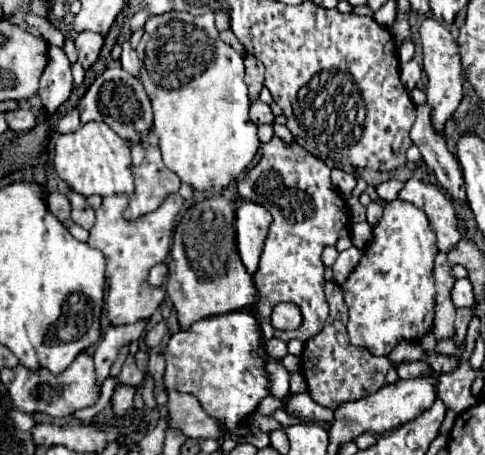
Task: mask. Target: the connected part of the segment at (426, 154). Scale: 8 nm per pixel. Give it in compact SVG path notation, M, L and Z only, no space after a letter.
M427 102L417 106L417 120L411 128L411 140L421 150L423 160L435 172L445 192L453 200L465 200L465 184L461 168L457 160L449 154L443 134L435 130L431 122L431 106Z

